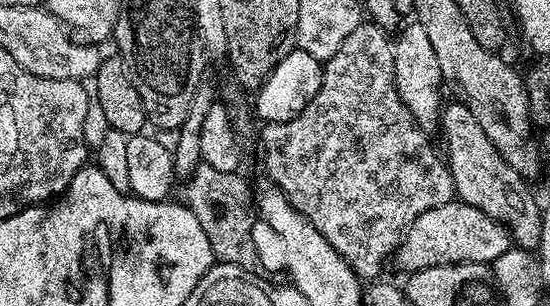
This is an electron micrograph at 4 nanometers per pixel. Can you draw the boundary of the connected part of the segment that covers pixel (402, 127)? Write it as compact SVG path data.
M366 19L363 20L362 24L356 27L356 31L352 31L352 35L348 35L348 39L344 39L344 43L340 43L340 51L336 51L336 55L332 55L327 61L324 62L324 68L322 70L322 86L320 87L320 91L316 91L316 95L310 102L308 103L308 107L304 107L304 111L300 115L296 115L291 121L280 121L277 123L266 123L261 126L262 129L262 161L266 164L266 173L271 177L273 184L277 186L277 188L281 189L282 194L287 197L291 201L292 204L297 207L307 219L313 223L322 232L326 238L328 239L328 243L332 243L332 247L335 249L337 253L343 257L347 263L350 264L351 267L354 268L354 272L358 274L359 278L367 279L366 277L374 277L370 279L378 279L378 277L382 273L382 268L386 265L386 260L393 258L395 254L398 252L399 245L402 244L403 237L406 236L407 233L410 232L414 220L416 220L420 215L424 215L424 211L428 211L429 209L435 209L436 207L440 207L444 203L448 203L449 201L455 200L455 188L453 176L450 173L450 167L447 162L444 160L443 154L439 152L437 153L434 150L434 145L429 141L427 130L423 129L421 125L416 123L416 119L412 115L412 111L408 109L406 104L404 103L404 99L400 97L400 91L394 88L394 41L392 40L391 34L387 32L387 30L380 28L378 25L374 24L373 21Z

